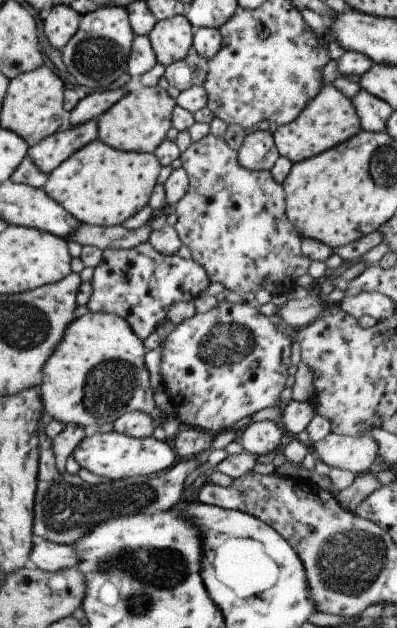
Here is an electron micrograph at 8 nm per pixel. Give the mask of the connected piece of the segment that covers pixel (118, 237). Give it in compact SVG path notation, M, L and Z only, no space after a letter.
M149 223L134 230L128 230L121 224L114 226L90 226L81 224L68 238L81 246L95 246L97 249L128 250L148 241L151 229Z

